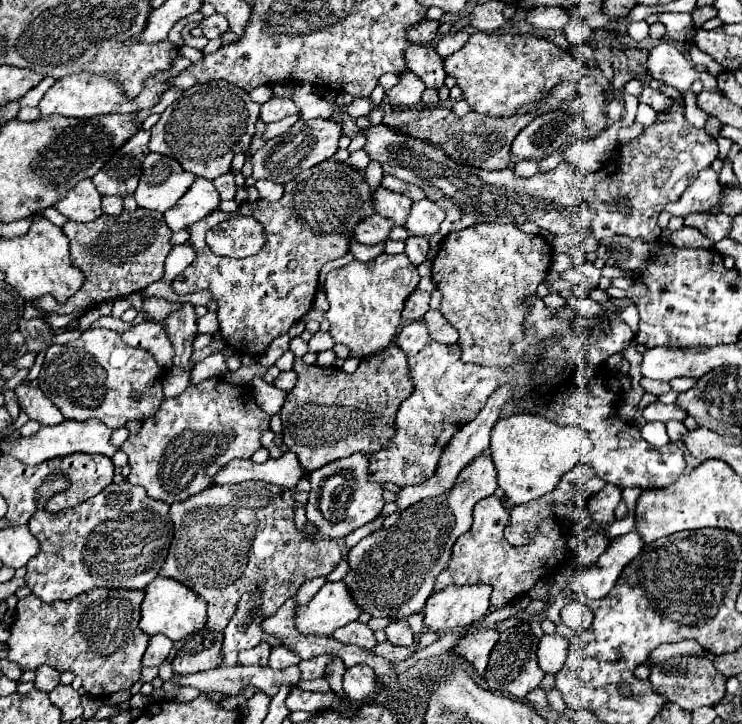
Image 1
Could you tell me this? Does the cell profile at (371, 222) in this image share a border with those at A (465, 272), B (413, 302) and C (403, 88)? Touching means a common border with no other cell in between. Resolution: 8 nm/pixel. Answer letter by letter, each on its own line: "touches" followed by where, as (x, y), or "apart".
A: apart
B: apart
C: apart

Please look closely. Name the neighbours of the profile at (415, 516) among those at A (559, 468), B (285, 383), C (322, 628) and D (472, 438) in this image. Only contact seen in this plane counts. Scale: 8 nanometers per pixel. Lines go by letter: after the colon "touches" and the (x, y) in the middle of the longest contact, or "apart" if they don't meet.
A: touches (495, 468)
B: apart
C: touches (351, 595)
D: touches (445, 490)

